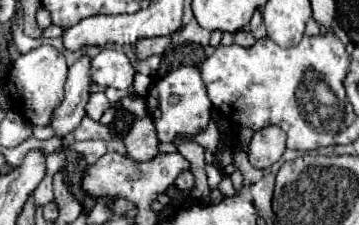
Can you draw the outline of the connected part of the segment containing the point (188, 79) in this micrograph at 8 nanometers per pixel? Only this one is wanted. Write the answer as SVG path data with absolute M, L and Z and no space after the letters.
M182 66L168 76L158 80L158 96L156 96L156 82L150 88L148 96L148 112L154 118L158 138L160 142L172 142L174 136L184 134L184 136L196 136L202 132L210 120L210 110L212 102L206 94L206 84L202 82L200 70L196 66Z

